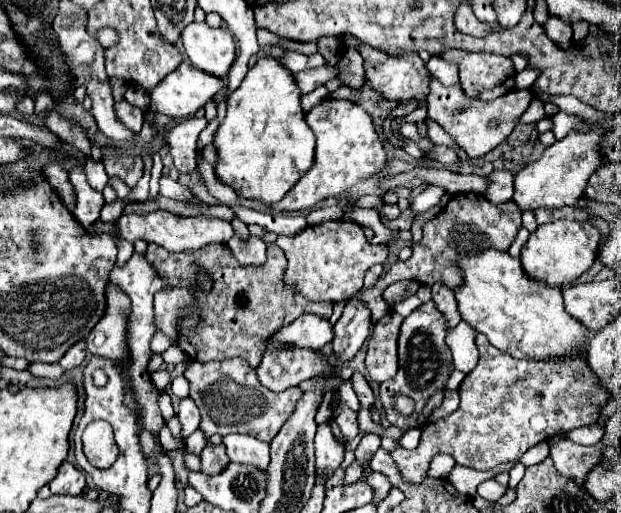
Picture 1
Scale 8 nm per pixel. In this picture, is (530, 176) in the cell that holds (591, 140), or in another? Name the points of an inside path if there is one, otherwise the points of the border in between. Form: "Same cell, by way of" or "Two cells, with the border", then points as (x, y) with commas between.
Same cell, by way of (548, 165), (531, 180)

